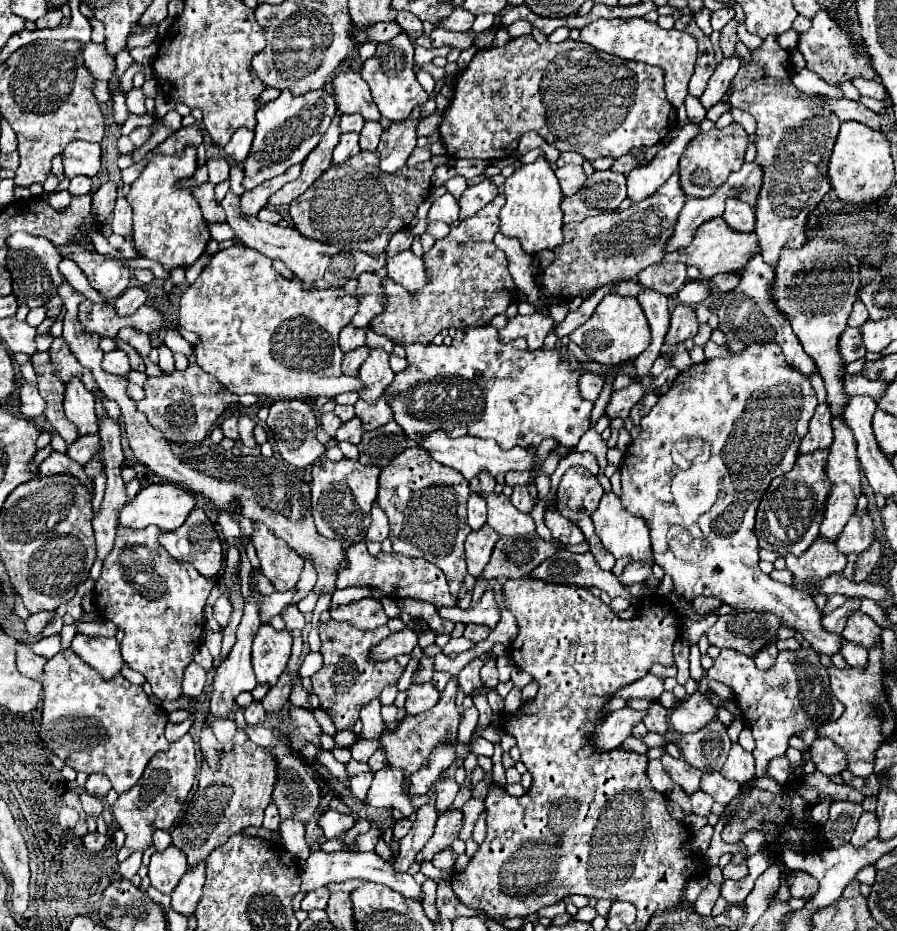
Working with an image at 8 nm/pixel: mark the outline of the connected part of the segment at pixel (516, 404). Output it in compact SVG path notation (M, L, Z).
M463 326L457 330L451 346L435 346L435 344L409 344L407 362L409 366L403 372L395 374L395 380L383 392L385 398L391 398L391 408L395 412L395 422L405 430L407 438L419 444L423 434L431 434L431 430L443 430L447 436L477 436L477 438L495 438L503 450L511 450L513 446L539 446L543 438L557 438L563 446L577 446L583 432L591 426L591 410L593 402L587 402L579 394L577 380L581 376L579 370L571 370L569 362L559 356L557 350L535 350L529 352L523 338L501 344L497 338L497 330L487 326L469 328Z

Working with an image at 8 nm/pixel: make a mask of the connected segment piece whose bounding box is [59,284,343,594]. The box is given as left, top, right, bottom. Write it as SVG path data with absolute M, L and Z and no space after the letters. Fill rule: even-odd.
M63 284L59 288L59 296L65 302L65 320L63 320L63 340L67 342L69 350L75 354L75 358L91 370L97 388L109 398L115 400L123 414L125 434L129 438L129 446L135 454L135 458L143 464L147 464L157 476L169 480L171 484L179 484L193 494L201 494L217 508L227 506L227 502L235 502L239 498L239 510L243 510L241 516L263 522L271 532L285 540L291 548L295 548L303 558L311 558L317 570L317 584L315 592L335 592L335 570L343 564L343 546L337 540L327 540L321 536L313 524L311 516L311 488L307 482L303 482L293 466L287 466L283 458L271 456L235 456L231 450L223 450L219 444L213 444L209 438L203 442L189 442L189 444L173 444L161 436L159 430L155 430L145 414L137 410L137 402L127 396L127 376L115 378L115 374L107 374L101 368L103 350L99 348L99 336L85 334L83 326L77 320L77 306L85 300L83 294L75 292L69 284Z

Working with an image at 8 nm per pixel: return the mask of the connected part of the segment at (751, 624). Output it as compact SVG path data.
M731 612L719 616L719 620L709 628L707 638L719 648L735 648L747 656L753 656L759 646L769 640L777 640L777 630L781 622L773 614L757 612Z

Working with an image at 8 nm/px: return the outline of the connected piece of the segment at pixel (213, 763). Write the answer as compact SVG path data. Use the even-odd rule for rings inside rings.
M203 724L199 744L201 744L201 754L205 762L211 766L211 770L219 770L219 758L221 758L223 748L211 730L211 724Z

